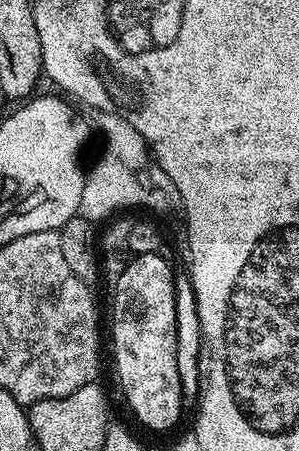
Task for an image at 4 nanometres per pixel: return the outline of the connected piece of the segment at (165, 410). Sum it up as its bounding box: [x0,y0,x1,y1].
[112,249,183,431]

